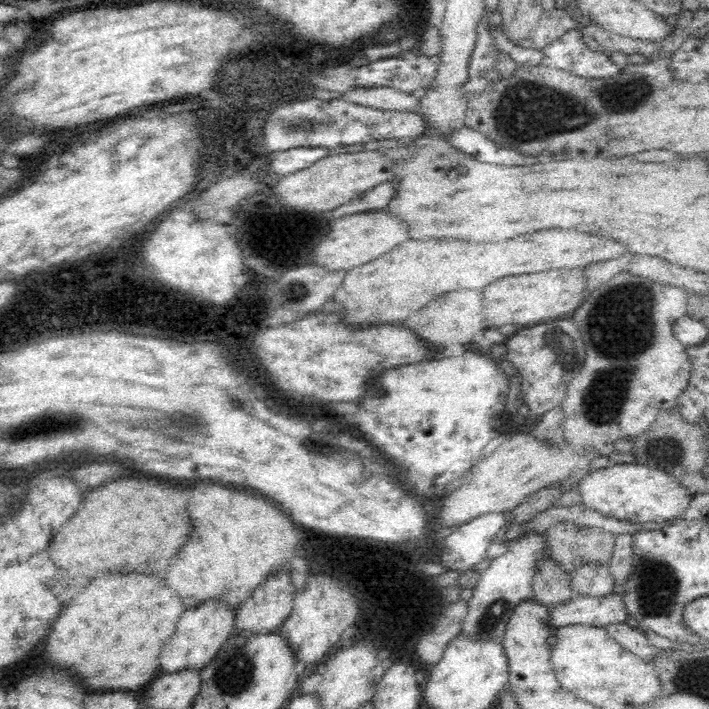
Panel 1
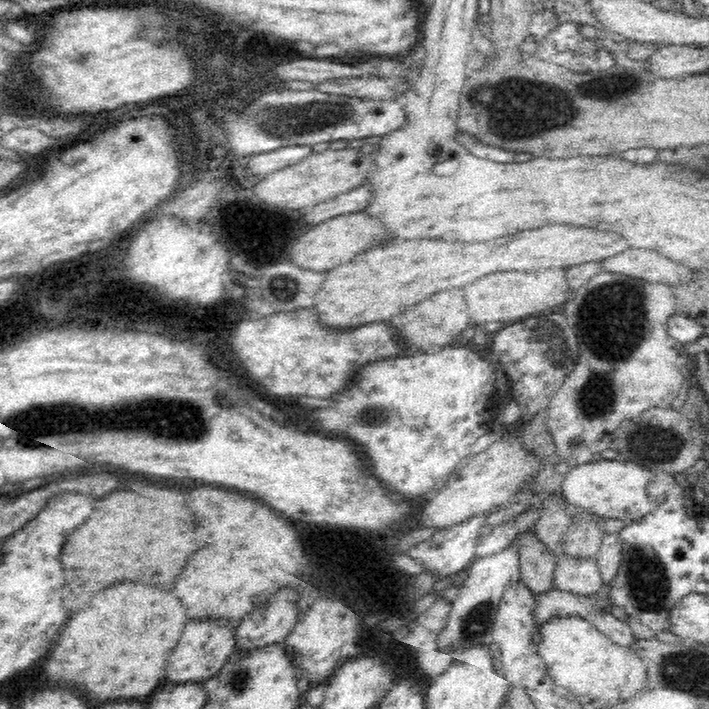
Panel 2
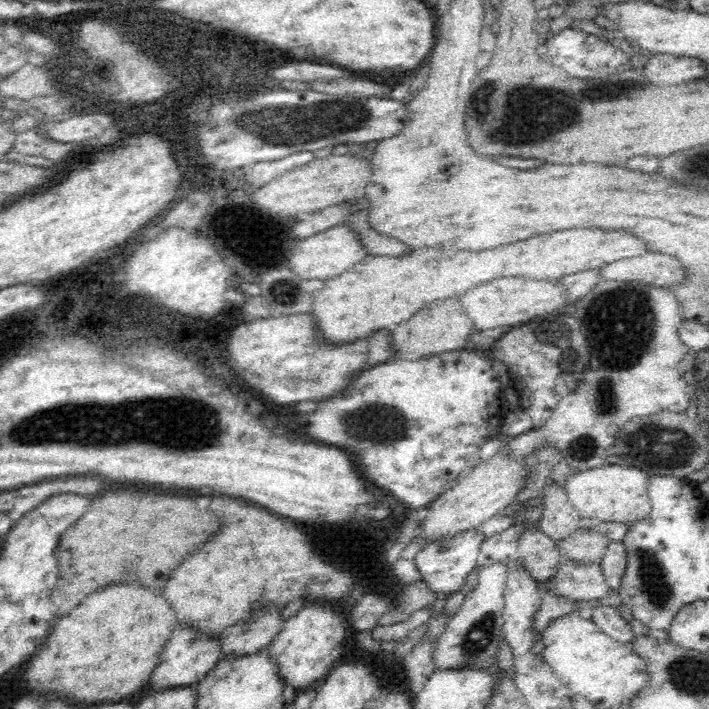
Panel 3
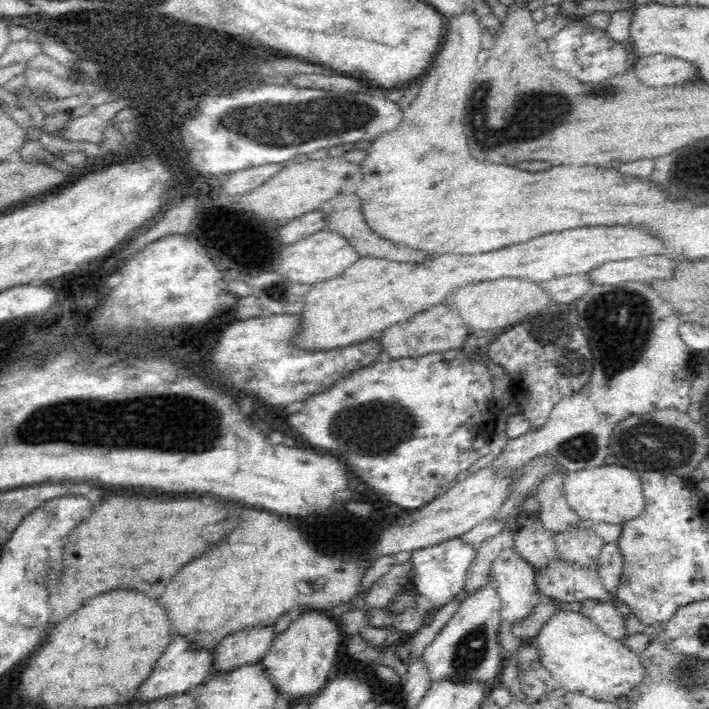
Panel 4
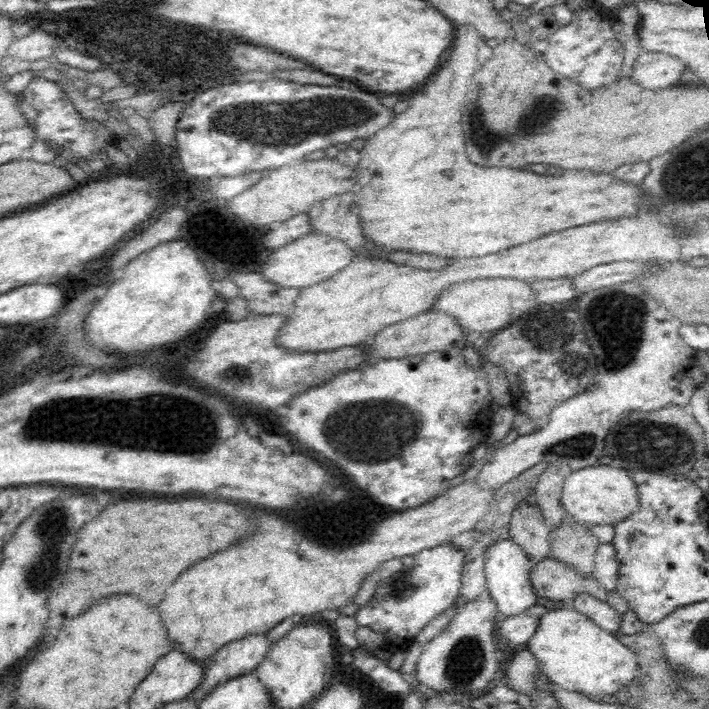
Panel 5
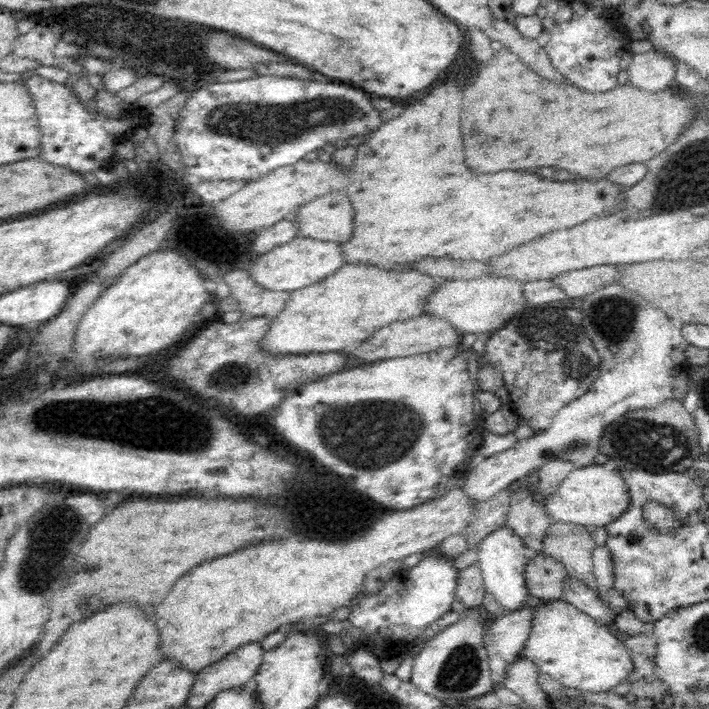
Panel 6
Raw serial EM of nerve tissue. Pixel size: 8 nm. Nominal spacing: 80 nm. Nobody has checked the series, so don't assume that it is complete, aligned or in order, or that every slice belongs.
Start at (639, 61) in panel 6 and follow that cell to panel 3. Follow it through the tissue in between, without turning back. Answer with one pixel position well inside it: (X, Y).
(662, 69)

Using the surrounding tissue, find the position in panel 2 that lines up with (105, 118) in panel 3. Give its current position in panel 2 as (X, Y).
(96, 114)

